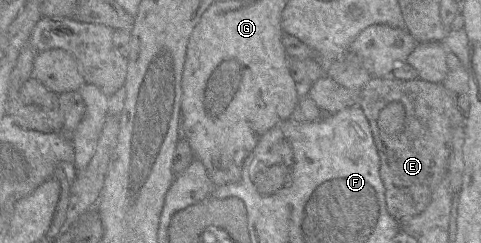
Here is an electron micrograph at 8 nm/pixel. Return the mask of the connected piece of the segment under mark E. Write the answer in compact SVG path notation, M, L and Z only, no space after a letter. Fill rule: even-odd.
M391 76L373 77L359 91L357 105L369 123L379 156L387 211L396 220L421 213L428 206L436 186L446 177L453 131L465 124L465 115L457 105L456 96L442 84L419 78L401 81ZM393 102L403 106L405 122L403 130L390 137L380 132L378 117L382 109Z

